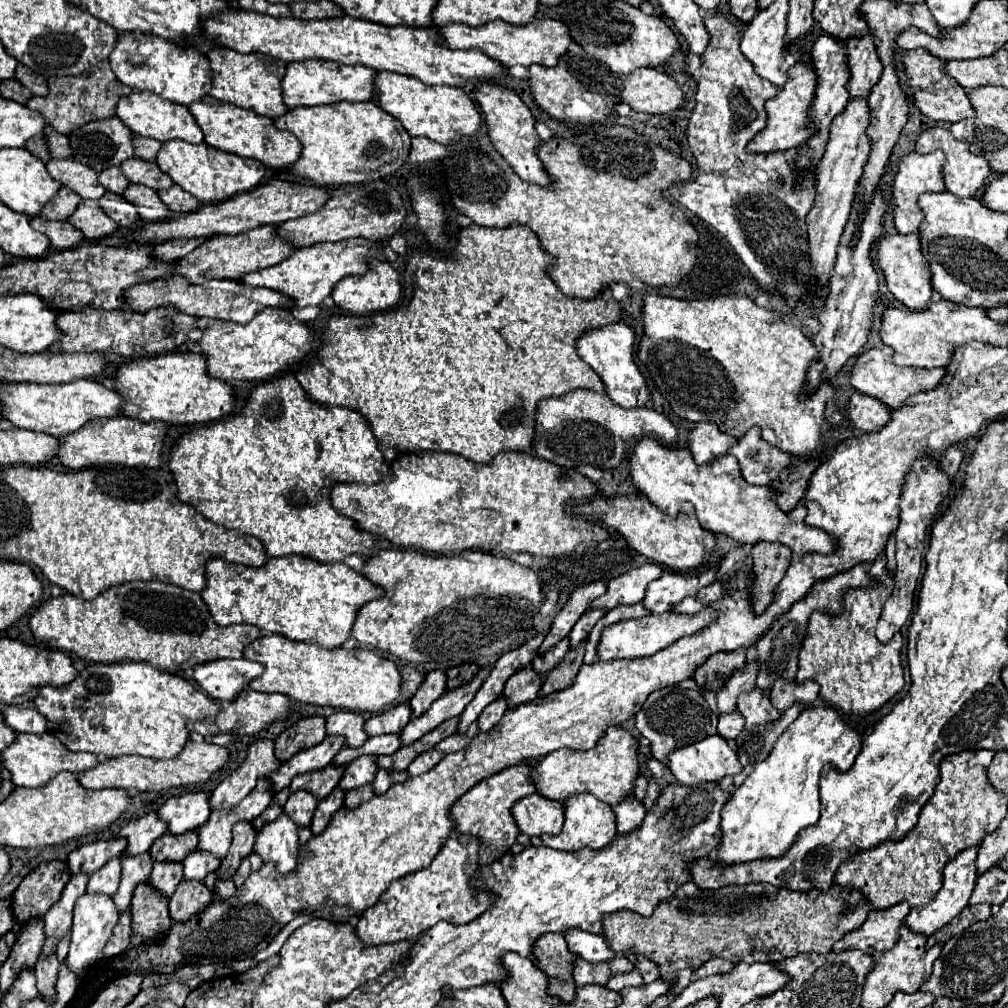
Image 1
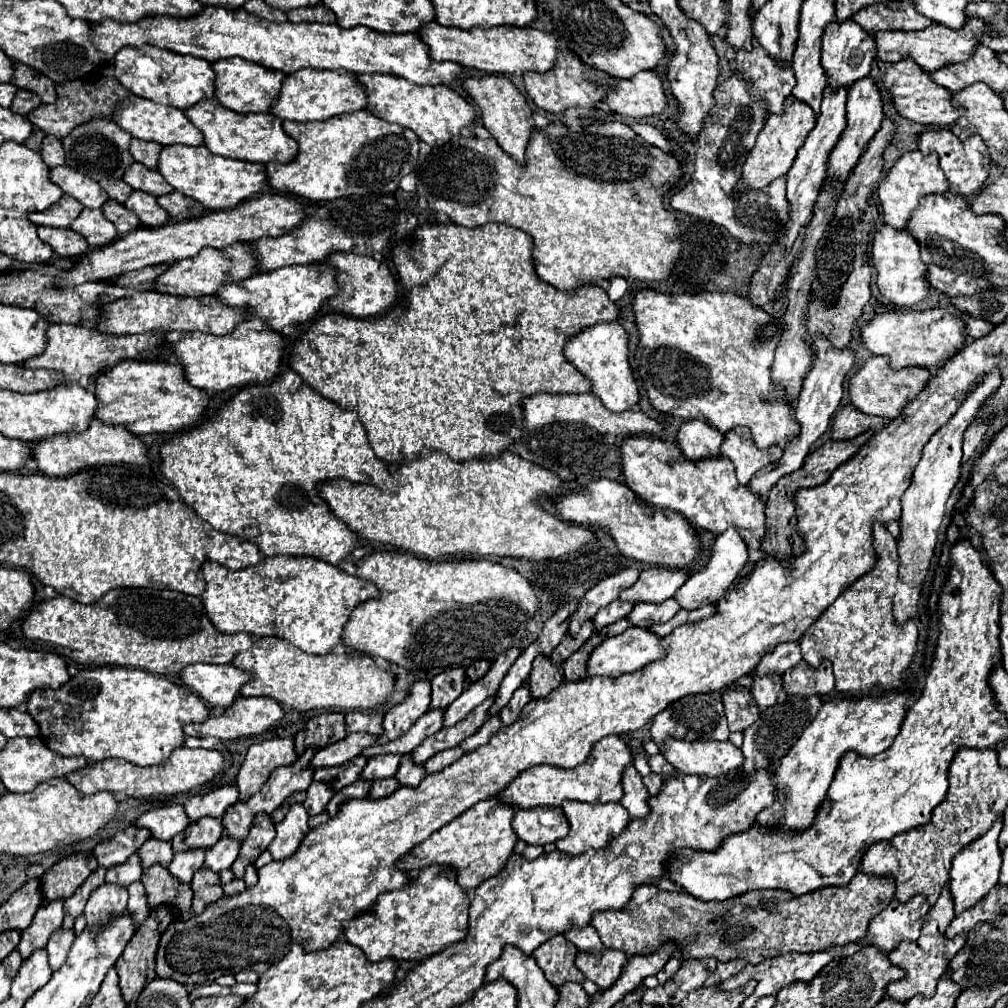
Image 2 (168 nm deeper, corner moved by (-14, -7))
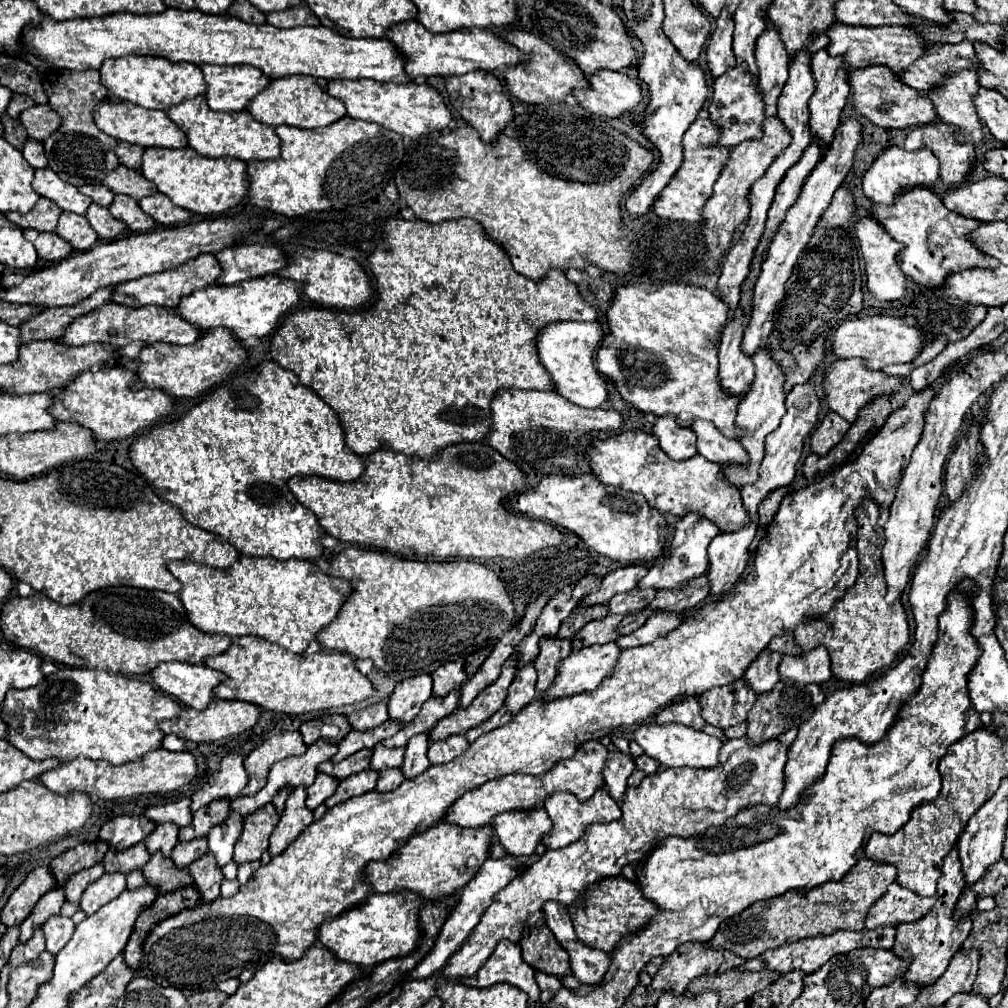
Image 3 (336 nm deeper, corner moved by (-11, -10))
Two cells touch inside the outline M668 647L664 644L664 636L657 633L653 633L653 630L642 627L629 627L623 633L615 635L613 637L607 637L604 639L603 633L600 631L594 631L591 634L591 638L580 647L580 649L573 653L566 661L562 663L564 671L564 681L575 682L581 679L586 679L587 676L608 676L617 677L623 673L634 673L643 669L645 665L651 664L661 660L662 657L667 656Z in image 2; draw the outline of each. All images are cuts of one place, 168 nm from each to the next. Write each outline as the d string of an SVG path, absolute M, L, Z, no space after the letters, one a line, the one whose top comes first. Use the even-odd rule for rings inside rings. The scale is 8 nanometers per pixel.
M629 627L623 633L607 637L591 652L587 666L588 676L617 677L623 673L634 673L645 665L661 660L667 656L668 647L664 644L664 636L653 633L653 630L642 627Z
M594 631L591 638L562 663L564 671L564 681L575 682L586 679L588 676L587 666L591 652L604 641L603 633Z

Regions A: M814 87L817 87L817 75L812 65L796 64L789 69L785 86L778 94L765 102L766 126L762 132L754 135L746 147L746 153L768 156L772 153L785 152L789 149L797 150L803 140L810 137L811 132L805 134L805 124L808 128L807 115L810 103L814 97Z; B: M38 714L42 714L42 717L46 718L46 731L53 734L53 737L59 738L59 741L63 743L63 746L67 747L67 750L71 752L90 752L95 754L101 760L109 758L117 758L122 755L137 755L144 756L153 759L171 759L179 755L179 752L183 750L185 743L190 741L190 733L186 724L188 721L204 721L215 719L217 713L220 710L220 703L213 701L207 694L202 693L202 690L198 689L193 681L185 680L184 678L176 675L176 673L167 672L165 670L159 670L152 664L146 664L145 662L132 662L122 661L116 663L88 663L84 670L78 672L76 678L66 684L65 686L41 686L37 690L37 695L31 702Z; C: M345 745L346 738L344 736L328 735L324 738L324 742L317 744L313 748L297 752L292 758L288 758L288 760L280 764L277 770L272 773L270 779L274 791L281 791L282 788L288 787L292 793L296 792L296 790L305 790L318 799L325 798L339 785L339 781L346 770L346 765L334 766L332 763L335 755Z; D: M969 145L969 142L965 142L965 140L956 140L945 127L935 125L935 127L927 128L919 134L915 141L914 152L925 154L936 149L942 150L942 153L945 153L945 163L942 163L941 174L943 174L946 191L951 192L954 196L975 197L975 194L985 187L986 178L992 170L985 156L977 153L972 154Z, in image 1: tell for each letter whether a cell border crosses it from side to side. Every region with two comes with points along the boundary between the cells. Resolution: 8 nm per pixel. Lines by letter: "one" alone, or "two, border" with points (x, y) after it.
A: one
B: one
C: two, border (331, 763), (326, 764), (321, 769), (297, 774), (290, 781), (288, 787)
D: one

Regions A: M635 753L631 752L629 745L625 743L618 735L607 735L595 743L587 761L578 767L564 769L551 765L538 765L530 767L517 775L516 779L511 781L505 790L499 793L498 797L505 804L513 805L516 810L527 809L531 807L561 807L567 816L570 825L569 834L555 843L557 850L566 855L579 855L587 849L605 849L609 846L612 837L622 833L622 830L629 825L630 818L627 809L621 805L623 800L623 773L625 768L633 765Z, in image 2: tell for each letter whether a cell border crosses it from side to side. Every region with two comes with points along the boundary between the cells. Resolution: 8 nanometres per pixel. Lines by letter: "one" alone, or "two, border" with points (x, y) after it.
A: two, border (620, 802), (586, 802), (568, 799), (560, 806)

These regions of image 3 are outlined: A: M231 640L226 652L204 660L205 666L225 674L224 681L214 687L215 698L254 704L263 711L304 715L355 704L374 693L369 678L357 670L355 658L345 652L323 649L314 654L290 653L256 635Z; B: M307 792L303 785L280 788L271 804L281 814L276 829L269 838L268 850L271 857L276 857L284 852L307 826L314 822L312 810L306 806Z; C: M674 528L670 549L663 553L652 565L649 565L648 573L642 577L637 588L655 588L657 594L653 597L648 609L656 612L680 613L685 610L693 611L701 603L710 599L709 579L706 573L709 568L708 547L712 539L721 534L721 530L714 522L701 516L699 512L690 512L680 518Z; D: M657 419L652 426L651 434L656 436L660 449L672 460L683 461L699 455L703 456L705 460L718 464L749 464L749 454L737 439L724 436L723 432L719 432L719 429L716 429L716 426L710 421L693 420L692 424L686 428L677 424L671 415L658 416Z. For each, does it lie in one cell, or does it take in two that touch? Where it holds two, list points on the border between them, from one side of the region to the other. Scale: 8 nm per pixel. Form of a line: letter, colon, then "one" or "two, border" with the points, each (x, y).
A: one
B: two, border (294, 787), (285, 799), (281, 814)
C: two, border (705, 575), (698, 575), (677, 589), (662, 588), (657, 591)
D: two, border (689, 426), (696, 436), (695, 447), (697, 454)

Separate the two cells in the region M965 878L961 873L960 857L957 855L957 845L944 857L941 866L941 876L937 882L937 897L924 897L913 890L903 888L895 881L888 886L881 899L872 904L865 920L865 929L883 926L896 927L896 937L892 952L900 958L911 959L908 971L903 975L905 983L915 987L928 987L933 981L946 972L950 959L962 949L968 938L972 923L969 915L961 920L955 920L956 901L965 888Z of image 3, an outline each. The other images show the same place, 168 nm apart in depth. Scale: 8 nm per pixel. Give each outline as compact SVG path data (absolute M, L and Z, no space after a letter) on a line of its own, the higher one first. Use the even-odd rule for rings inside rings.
M957 845L944 857L941 866L941 876L937 882L937 899L935 907L923 919L912 923L901 923L896 927L896 937L892 952L900 958L911 959L908 971L903 975L905 983L915 987L928 987L933 981L946 972L950 959L962 949L963 943L968 938L972 923L969 915L961 920L955 920L954 910L956 901L960 898L965 888L965 878L961 873L960 857L957 855Z
M892 882L881 899L870 907L865 929L897 927L901 923L923 919L935 907L936 899L934 896L920 896L913 890L903 888L899 882Z

